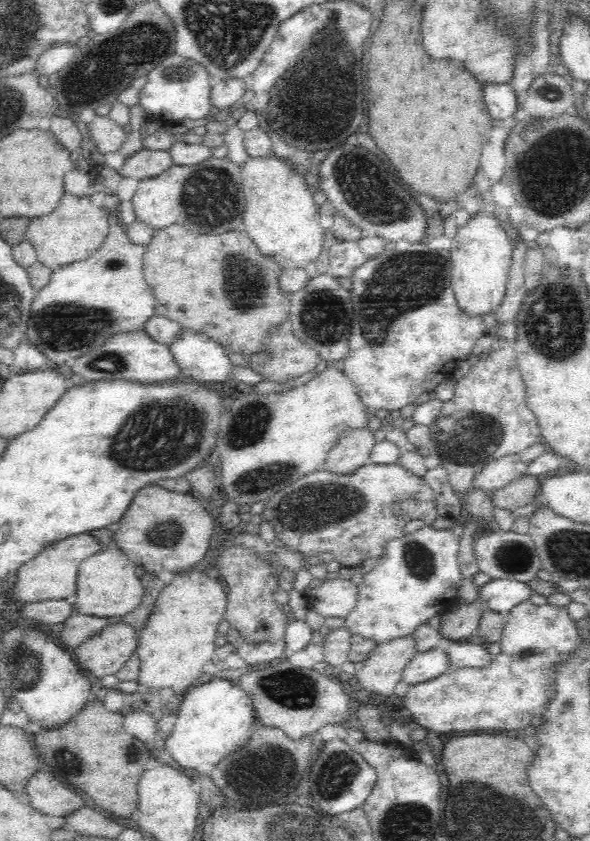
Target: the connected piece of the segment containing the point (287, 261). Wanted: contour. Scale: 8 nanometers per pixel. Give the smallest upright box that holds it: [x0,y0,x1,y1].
[241,152,324,266]

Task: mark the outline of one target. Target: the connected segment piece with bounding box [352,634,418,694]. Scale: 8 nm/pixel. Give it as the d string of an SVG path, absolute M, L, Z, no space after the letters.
M412 634L377 643L352 679L364 690L392 694L396 684L401 681L403 670L417 654L416 637Z

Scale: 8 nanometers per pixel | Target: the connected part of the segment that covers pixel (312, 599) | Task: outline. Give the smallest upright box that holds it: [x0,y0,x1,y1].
[306,578,360,619]

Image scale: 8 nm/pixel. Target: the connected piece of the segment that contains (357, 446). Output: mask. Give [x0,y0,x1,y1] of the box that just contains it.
[324,428,375,476]

